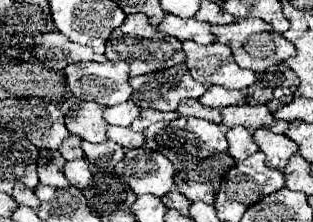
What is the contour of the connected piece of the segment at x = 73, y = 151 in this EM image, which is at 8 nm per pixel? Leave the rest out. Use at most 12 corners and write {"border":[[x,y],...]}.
{"border":[[69,136],[59,146],[65,160],[83,158],[81,138]]}

